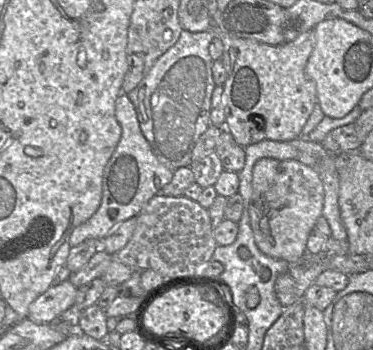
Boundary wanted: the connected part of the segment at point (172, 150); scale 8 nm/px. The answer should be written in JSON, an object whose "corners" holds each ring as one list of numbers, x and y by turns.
{"corners":[[182,30,177,43,156,60,145,78,128,94,135,107,140,129,152,152,172,172,181,167,191,167,193,149,200,136,211,126,212,95,216,85,212,73,214,60,210,56,209,46,214,37,210,31]]}

